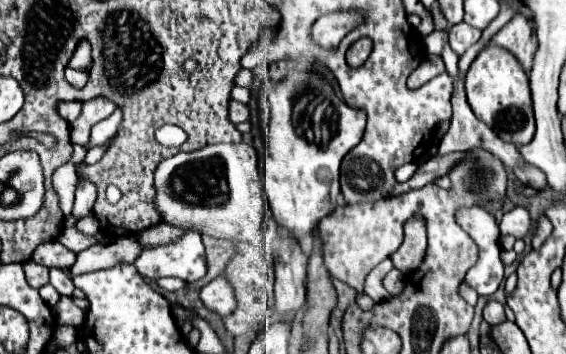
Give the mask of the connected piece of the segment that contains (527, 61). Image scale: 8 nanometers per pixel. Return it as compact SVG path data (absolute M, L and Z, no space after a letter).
M514 16L506 26L502 26L494 36L492 42L514 52L518 62L526 68L530 74L534 64L534 54L538 50L538 40L534 38L532 22L524 16Z

